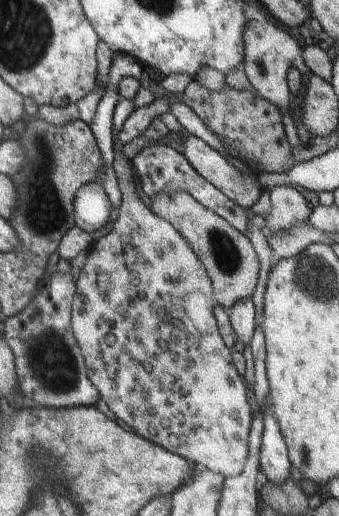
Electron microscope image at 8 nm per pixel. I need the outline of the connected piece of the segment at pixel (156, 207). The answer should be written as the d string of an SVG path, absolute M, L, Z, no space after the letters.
M179 191L167 195L159 193L157 197L151 197L149 211L159 219L163 219L167 225L171 225L195 253L195 257L199 259L211 281L215 305L229 309L233 307L235 301L253 297L259 277L259 261L247 235L239 233L227 221L223 221L223 217L211 213L201 203L193 201L193 197Z

